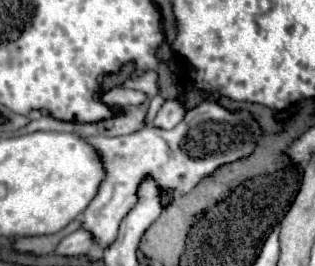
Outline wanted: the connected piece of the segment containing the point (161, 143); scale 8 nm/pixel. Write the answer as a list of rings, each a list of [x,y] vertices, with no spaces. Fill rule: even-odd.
[[[204,99],[198,107],[190,109],[174,129],[160,129],[146,125],[136,133],[120,137],[88,137],[104,161],[106,179],[94,201],[82,213],[84,229],[92,231],[98,243],[112,243],[118,235],[118,225],[126,213],[138,203],[138,187],[144,179],[154,179],[156,187],[170,191],[174,197],[192,191],[204,177],[212,175],[218,167],[246,159],[254,153],[262,127],[250,111],[228,111],[212,99]],[[214,121],[214,131],[212,131]]]

